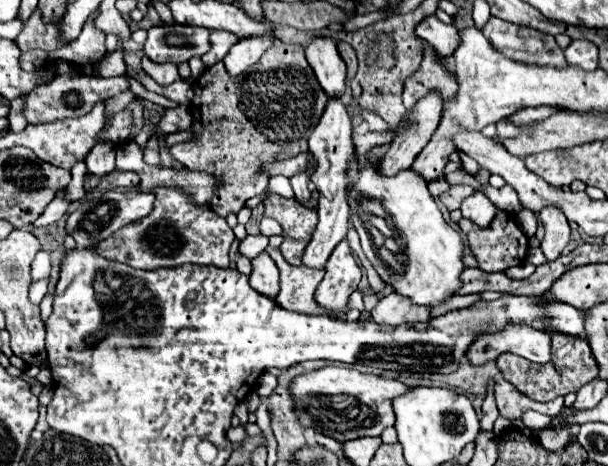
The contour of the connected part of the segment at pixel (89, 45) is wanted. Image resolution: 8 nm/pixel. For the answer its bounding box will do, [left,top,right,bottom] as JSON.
[51,17,105,65]

